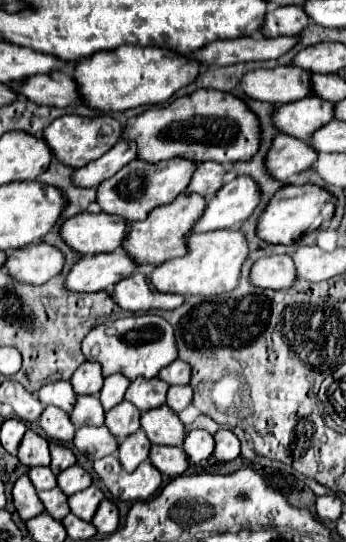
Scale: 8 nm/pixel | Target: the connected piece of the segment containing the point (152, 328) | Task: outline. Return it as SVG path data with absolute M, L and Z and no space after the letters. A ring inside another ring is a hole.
M157 314L127 316L111 324L95 326L83 338L83 354L89 362L99 362L103 366L103 376L119 372L129 380L135 380L137 376L155 378L161 368L165 368L177 358L175 332L173 332L173 326ZM107 328L113 328L113 332L109 332Z

